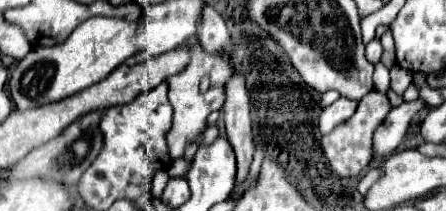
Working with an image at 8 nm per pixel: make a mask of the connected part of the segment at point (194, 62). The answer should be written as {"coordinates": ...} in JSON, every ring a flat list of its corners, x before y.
{"coordinates":[[197,36,185,40,185,44,181,44,181,48,183,46,185,46,185,50,189,50,189,56,191,56,189,66,185,66,185,70,181,70,181,74,173,74,173,78,165,78,165,82,169,86,169,102,173,106,173,126,167,134,171,158,181,158,187,142,201,138,201,132,207,128,207,122,205,122,207,116,213,110,223,108,225,82,229,82,229,78,233,78,233,66,229,66,229,62,225,62,225,58,221,58,221,54,205,54,205,50,201,50,201,42,197,42]]}

